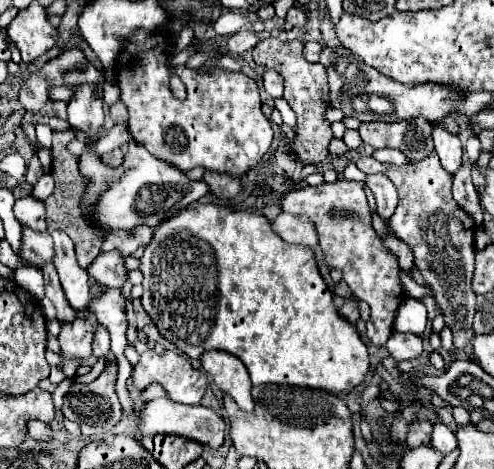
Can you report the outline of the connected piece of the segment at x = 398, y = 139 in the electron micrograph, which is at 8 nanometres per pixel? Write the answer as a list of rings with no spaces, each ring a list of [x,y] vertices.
[[[424,118],[400,122],[364,122],[358,128],[362,140],[372,148],[396,148],[406,154],[408,162],[418,162],[434,150],[432,126]]]

